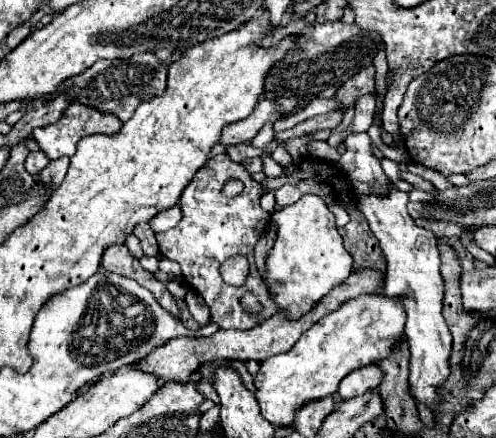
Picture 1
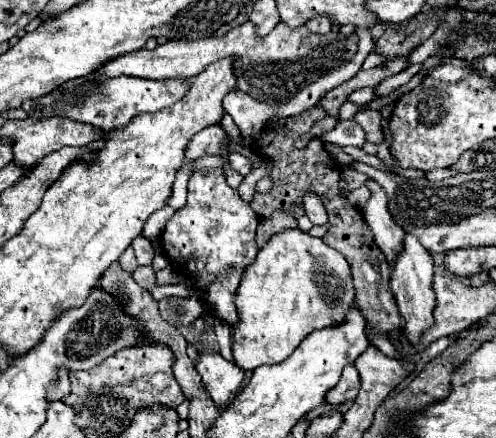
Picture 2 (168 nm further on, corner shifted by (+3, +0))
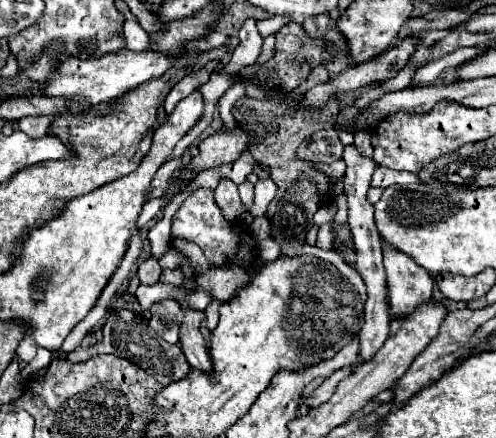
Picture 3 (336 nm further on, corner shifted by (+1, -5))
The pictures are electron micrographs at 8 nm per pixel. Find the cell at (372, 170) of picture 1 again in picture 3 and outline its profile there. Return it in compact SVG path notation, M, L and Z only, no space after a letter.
M384 246L384 268L388 274L388 302L392 316L406 316L418 304L432 298L432 276L408 254Z

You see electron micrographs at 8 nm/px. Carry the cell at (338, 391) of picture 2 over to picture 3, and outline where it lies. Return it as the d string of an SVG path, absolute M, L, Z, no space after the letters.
M346 366L346 368L342 368L342 370L336 370L332 376L328 376L328 378L322 382L322 386L320 386L320 388L316 388L316 392L314 392L310 398L306 398L308 406L316 408L316 406L320 406L320 404L328 402L328 400L332 398L332 394L334 394L334 390L336 390L338 382L340 382L342 378L348 378L350 374L352 374L352 368L350 368L350 366Z

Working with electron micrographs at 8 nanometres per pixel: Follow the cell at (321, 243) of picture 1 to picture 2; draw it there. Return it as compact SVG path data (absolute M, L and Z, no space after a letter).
M288 229L274 235L260 251L256 261L244 271L240 287L234 297L238 321L232 325L232 357L234 365L242 371L254 371L264 363L280 363L316 329L340 325L346 321L348 309L354 307L354 285L350 277L350 265L344 257L324 245L322 239L310 237L306 231Z

